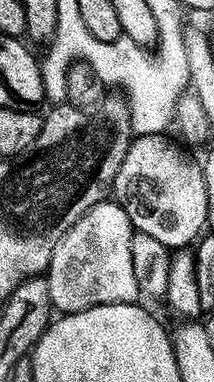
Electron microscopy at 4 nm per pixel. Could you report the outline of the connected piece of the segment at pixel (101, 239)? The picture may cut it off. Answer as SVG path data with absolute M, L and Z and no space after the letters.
M105 198L82 214L58 242L46 273L53 309L57 313L81 312L99 304L130 304L141 295L135 281L131 240L134 229L120 203Z

